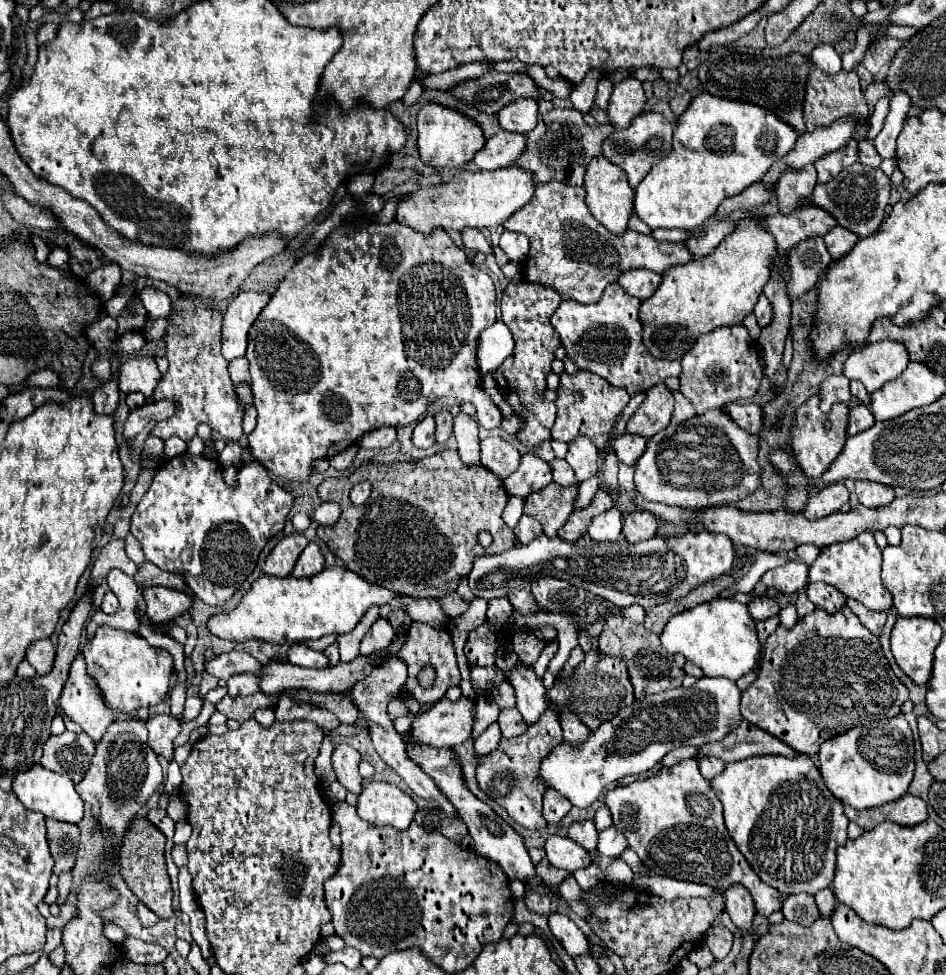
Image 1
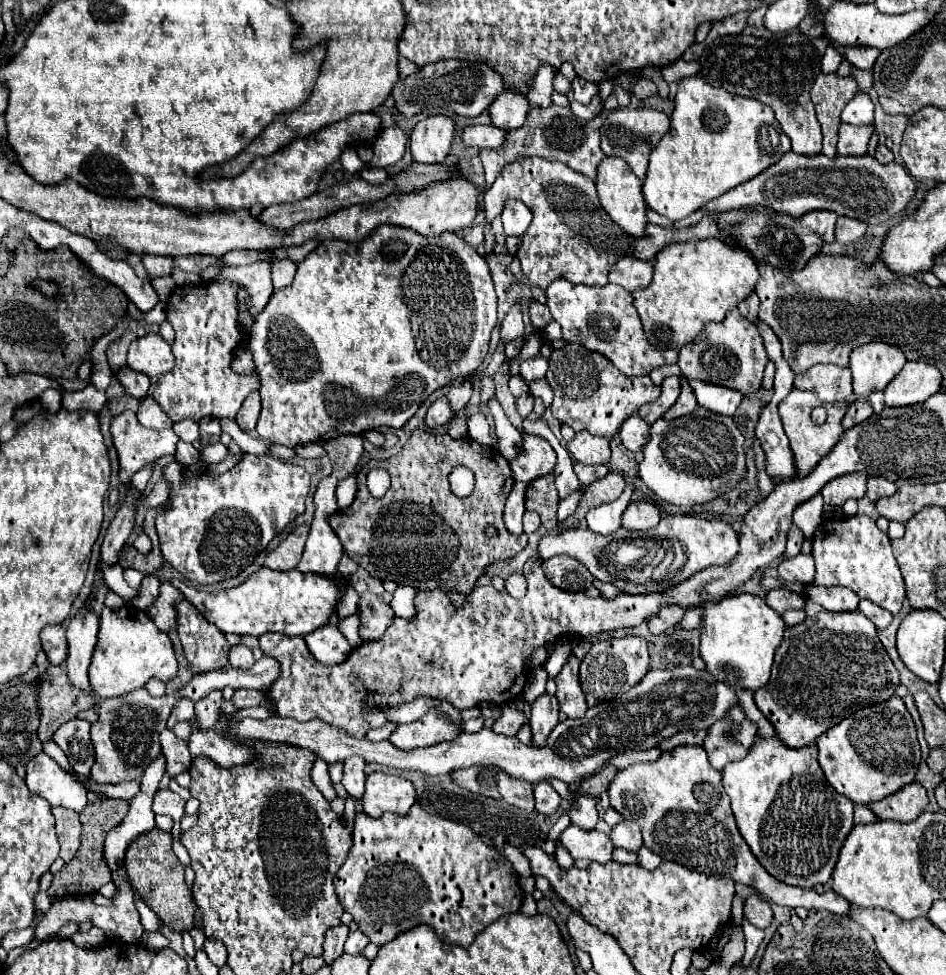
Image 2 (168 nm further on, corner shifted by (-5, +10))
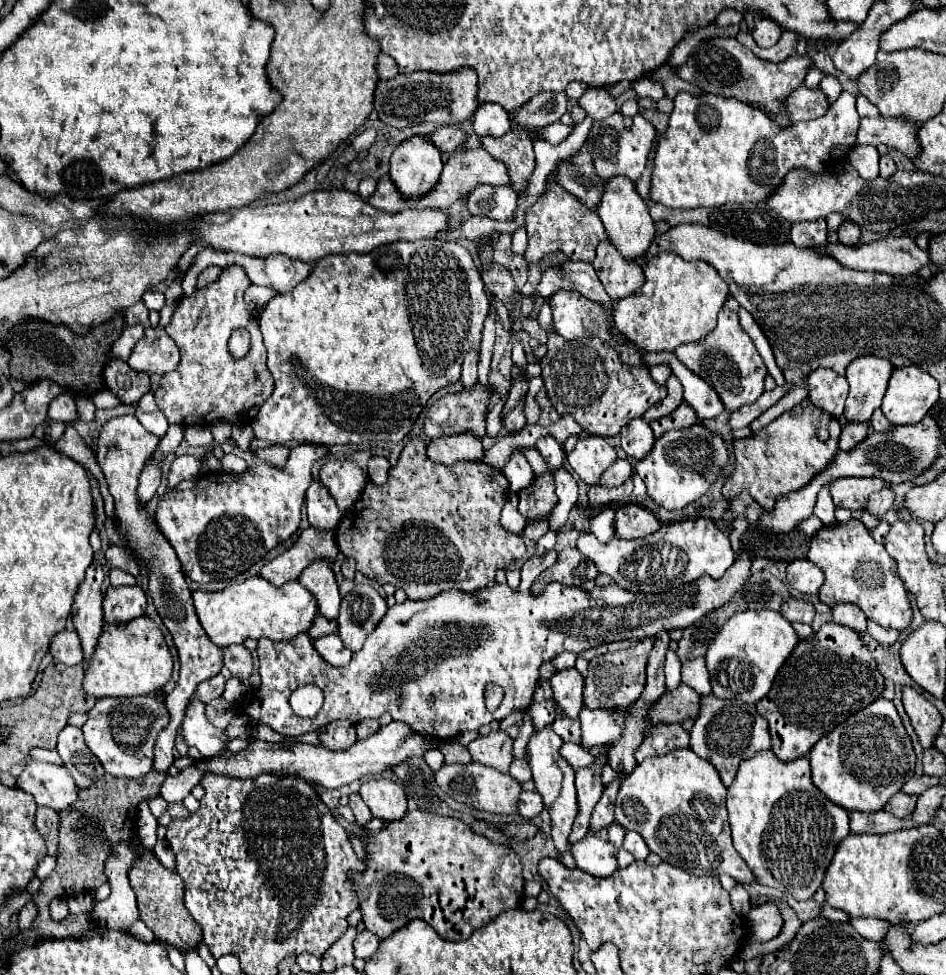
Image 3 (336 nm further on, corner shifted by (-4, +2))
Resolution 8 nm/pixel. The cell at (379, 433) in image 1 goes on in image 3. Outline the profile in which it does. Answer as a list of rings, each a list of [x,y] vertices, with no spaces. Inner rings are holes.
[[[376,455],[376,457],[372,457],[372,459],[368,461],[368,477],[372,479],[374,485],[382,485],[382,483],[386,483],[388,469],[390,469],[390,463],[388,463],[386,457]]]

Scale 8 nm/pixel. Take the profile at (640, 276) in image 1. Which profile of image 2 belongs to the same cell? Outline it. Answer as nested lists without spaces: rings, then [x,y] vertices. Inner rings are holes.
[[[619,259],[609,271],[609,283],[617,283],[627,291],[643,289],[651,283],[653,263],[641,259]]]

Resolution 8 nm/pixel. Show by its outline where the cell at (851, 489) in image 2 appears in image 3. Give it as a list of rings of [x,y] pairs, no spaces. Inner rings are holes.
[[[840,477],[832,483],[830,493],[836,507],[846,507],[850,511],[864,509],[868,497],[874,491],[884,489],[888,483],[878,477]]]

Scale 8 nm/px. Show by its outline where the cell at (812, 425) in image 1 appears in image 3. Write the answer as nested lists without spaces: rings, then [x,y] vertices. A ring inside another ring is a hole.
[[[808,399],[790,411],[776,417],[770,425],[748,439],[734,441],[734,471],[726,477],[722,497],[736,499],[744,489],[764,509],[772,511],[776,499],[796,489],[806,487],[818,473],[822,473],[838,453],[840,423],[836,417],[812,405]]]

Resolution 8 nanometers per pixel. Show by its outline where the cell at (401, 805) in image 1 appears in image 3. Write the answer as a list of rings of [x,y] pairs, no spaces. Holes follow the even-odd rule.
[[[376,779],[362,783],[360,797],[370,807],[372,815],[378,819],[400,821],[406,815],[404,789],[390,779]]]

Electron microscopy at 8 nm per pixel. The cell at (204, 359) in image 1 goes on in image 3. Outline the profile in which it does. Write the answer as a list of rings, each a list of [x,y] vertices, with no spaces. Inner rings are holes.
[[[226,265],[214,285],[206,285],[202,293],[182,297],[178,303],[172,321],[166,325],[168,335],[176,341],[180,349],[180,363],[174,371],[166,373],[156,389],[156,405],[166,415],[168,423],[186,423],[186,425],[206,425],[210,421],[228,421],[234,425],[250,425],[256,419],[256,407],[260,407],[274,391],[274,379],[266,365],[266,349],[262,345],[262,333],[258,325],[260,307],[244,303],[244,291],[250,287],[250,279],[240,265]],[[244,327],[252,335],[250,351],[244,359],[234,359],[228,351],[228,339],[234,329]]]

